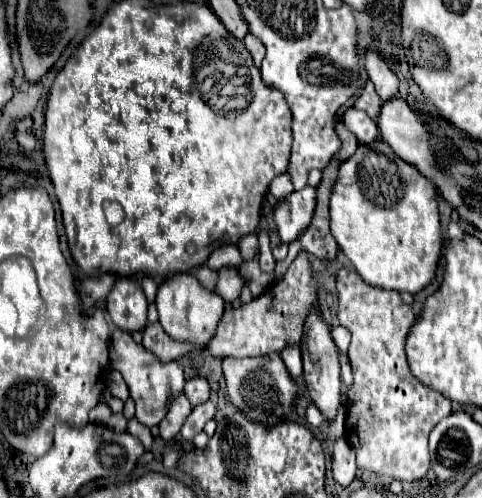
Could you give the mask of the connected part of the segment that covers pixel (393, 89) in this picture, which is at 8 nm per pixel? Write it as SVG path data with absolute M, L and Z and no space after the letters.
M375 52L363 54L365 60L365 70L369 74L369 80L375 84L375 90L383 102L389 98L399 96L399 78L391 72L385 60L381 60Z

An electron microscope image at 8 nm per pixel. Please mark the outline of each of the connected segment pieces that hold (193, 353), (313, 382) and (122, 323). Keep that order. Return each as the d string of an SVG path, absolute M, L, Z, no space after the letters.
M173 274L171 278L163 280L157 290L157 310L159 310L159 324L169 334L169 338L179 342L189 342L193 348L185 354L185 360L191 368L201 368L203 364L203 352L209 340L213 338L217 330L217 322L221 320L225 312L225 300L217 292L207 292L195 276L191 274Z
M311 312L305 324L305 334L301 340L301 352L303 352L303 368L305 368L305 384L311 394L313 404L321 410L325 420L333 420L337 416L337 410L341 406L343 396L343 384L339 378L339 354L331 340L329 326L321 320L319 312Z
M117 278L111 294L107 296L107 312L119 330L145 330L147 298L139 282L133 278Z

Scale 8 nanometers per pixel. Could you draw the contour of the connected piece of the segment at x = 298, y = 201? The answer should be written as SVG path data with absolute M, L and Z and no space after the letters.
M305 186L299 192L293 192L285 202L275 206L275 222L281 236L281 242L289 244L297 240L313 218L317 204L317 192L313 186Z

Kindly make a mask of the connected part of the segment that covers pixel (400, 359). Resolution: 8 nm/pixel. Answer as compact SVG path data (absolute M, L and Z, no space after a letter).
M341 268L335 280L337 318L351 332L349 360L355 384L347 390L347 440L357 452L357 466L385 478L413 482L429 470L427 438L439 420L451 414L449 398L413 378L405 358L405 334L417 320L397 290L367 286L353 268Z

